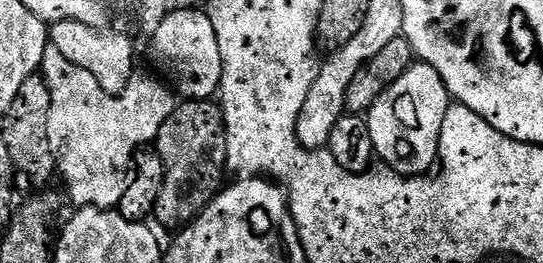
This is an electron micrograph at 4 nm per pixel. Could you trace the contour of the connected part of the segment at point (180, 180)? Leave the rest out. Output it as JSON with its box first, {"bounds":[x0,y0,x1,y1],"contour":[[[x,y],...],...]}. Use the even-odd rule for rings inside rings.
{"bounds":[152,100,226,231],"contour":[[[215,100],[184,101],[162,123],[160,134],[155,139],[155,152],[160,154],[164,168],[162,191],[158,203],[152,208],[152,217],[164,229],[179,231],[192,224],[200,212],[215,199],[222,182],[212,177],[212,161],[224,157],[226,127],[224,112]]]}

